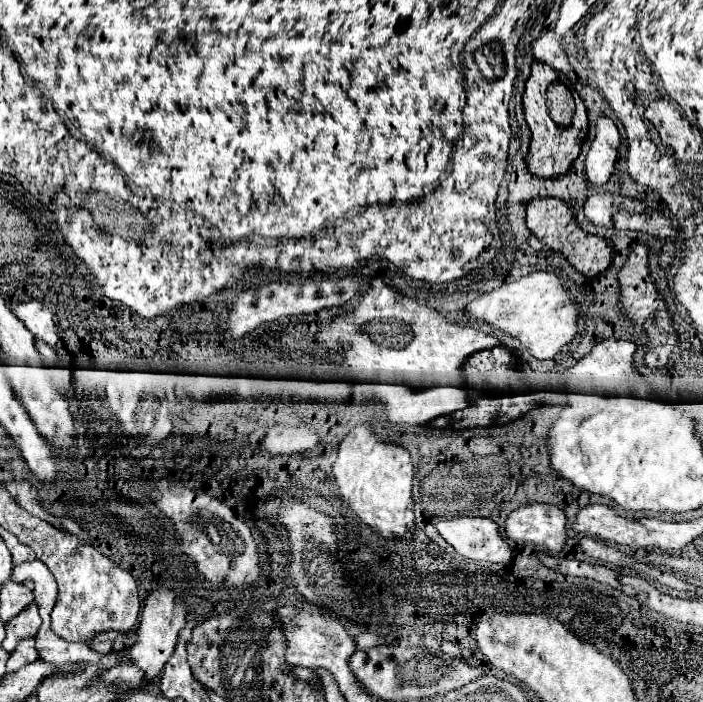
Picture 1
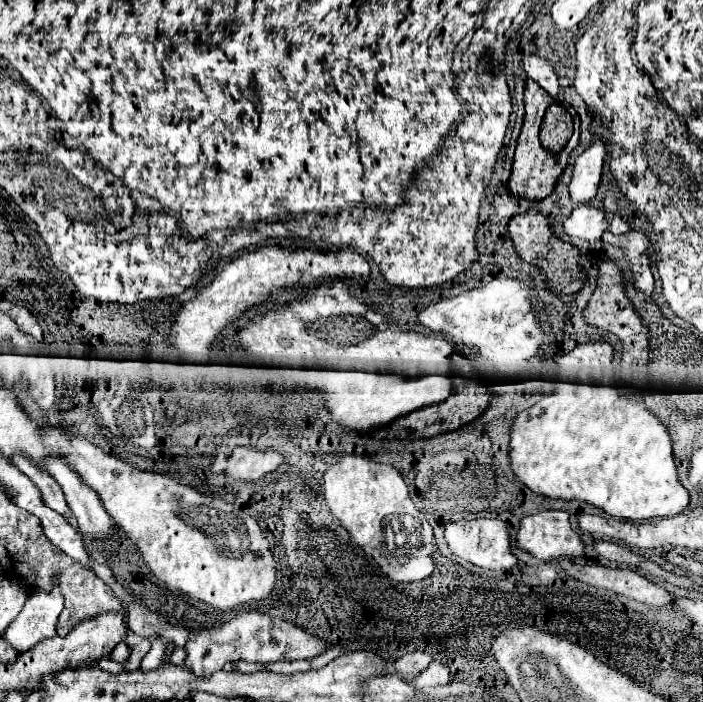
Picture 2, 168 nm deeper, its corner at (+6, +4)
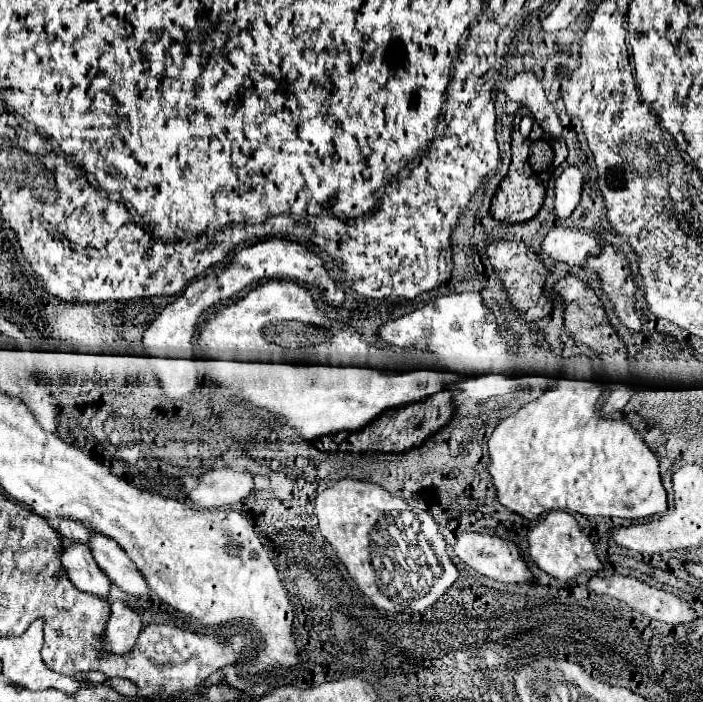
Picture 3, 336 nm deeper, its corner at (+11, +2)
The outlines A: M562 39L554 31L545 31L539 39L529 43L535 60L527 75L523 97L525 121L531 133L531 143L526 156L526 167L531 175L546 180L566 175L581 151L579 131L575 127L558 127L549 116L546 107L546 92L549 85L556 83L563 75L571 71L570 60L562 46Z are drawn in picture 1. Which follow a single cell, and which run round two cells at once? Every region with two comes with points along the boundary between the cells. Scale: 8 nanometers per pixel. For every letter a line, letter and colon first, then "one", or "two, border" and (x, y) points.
A: two, border (535, 61), (549, 66), (559, 78)

